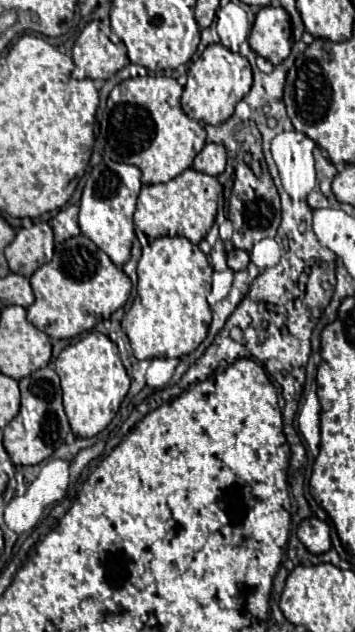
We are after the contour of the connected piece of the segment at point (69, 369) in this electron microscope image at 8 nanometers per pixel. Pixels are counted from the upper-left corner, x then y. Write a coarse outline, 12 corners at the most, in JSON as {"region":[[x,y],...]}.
{"region":[[88,333],[58,355],[74,435],[114,419],[130,379],[114,343]]}

